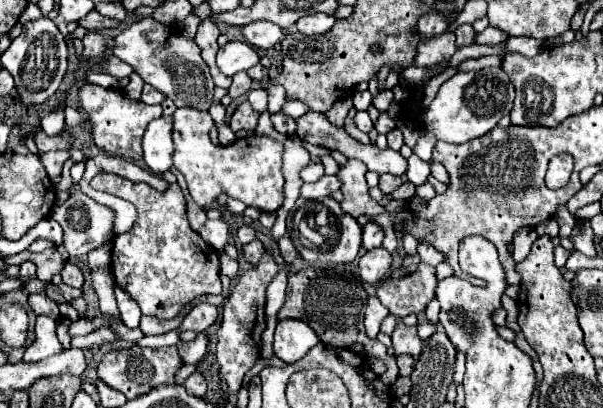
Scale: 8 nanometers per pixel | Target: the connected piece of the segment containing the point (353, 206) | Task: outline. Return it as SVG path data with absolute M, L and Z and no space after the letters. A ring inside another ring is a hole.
M347 159L347 163L339 165L339 171L337 171L337 179L341 181L341 193L343 193L341 207L353 217L359 217L359 215L375 217L375 215L387 213L383 205L371 201L369 197L369 187L365 183L367 172L365 163L357 159Z

